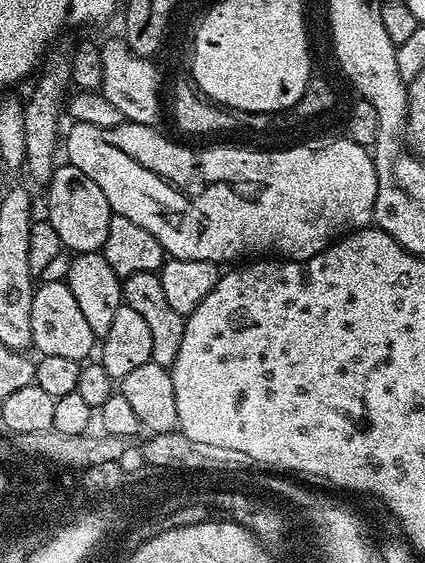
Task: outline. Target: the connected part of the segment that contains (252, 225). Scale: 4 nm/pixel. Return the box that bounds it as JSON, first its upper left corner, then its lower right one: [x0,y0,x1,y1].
[65,123,377,266]

